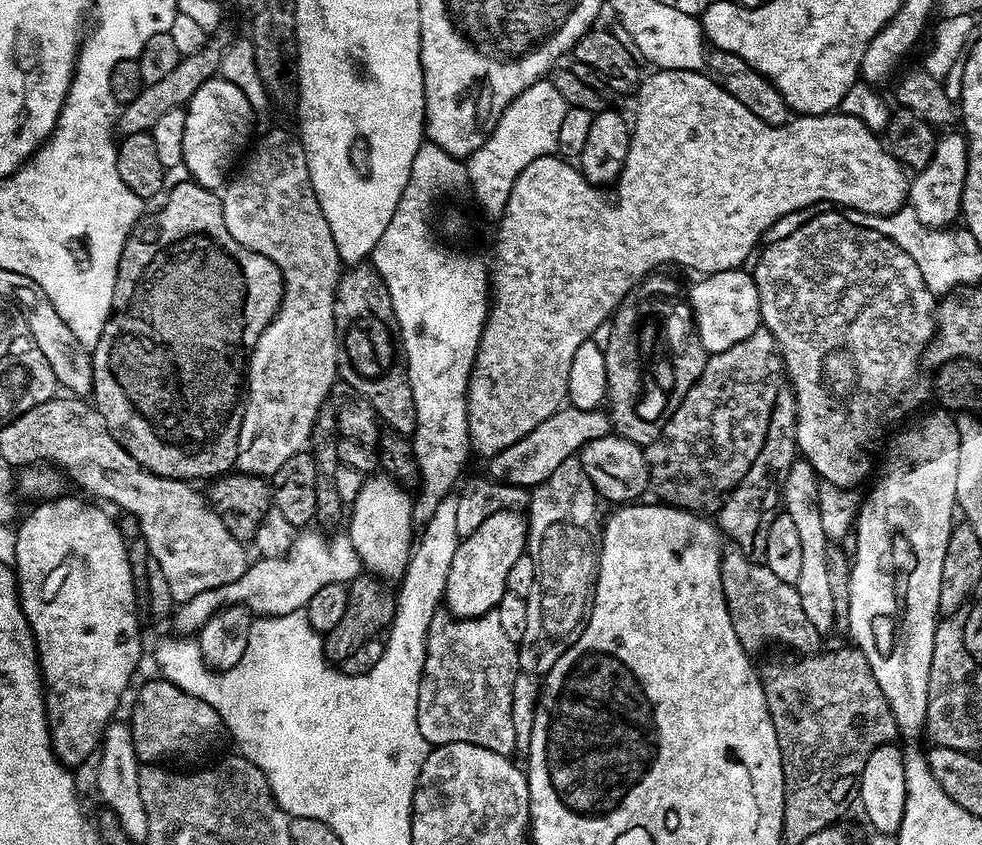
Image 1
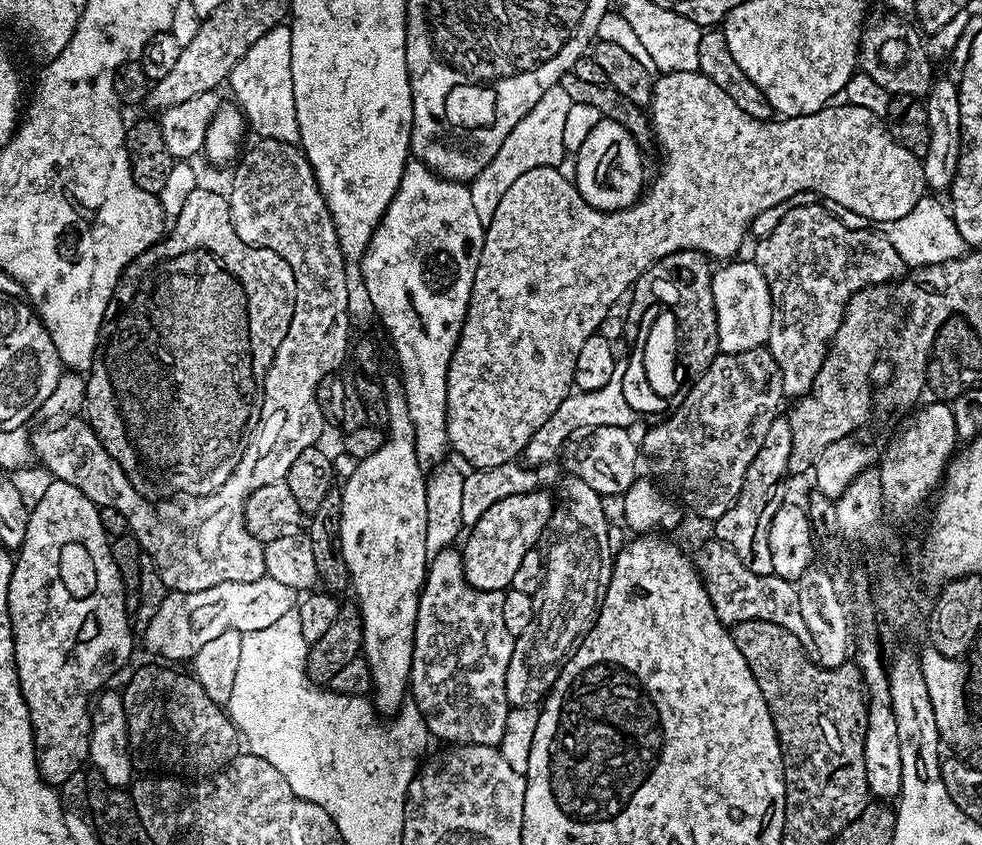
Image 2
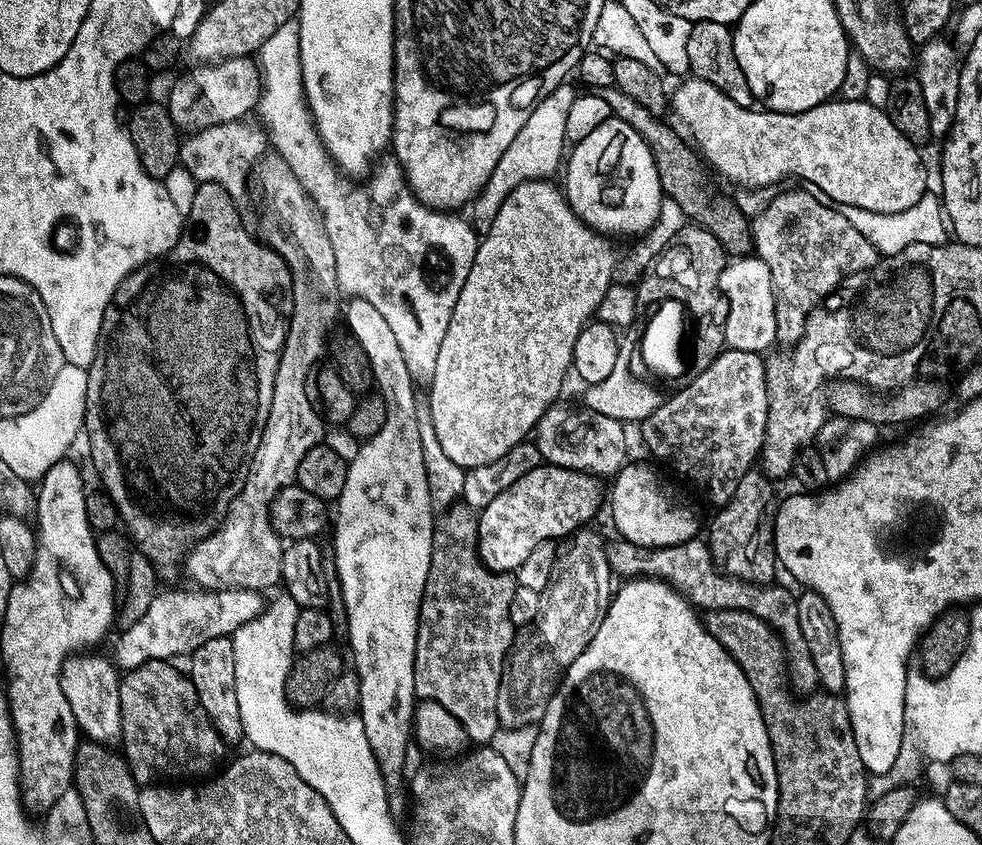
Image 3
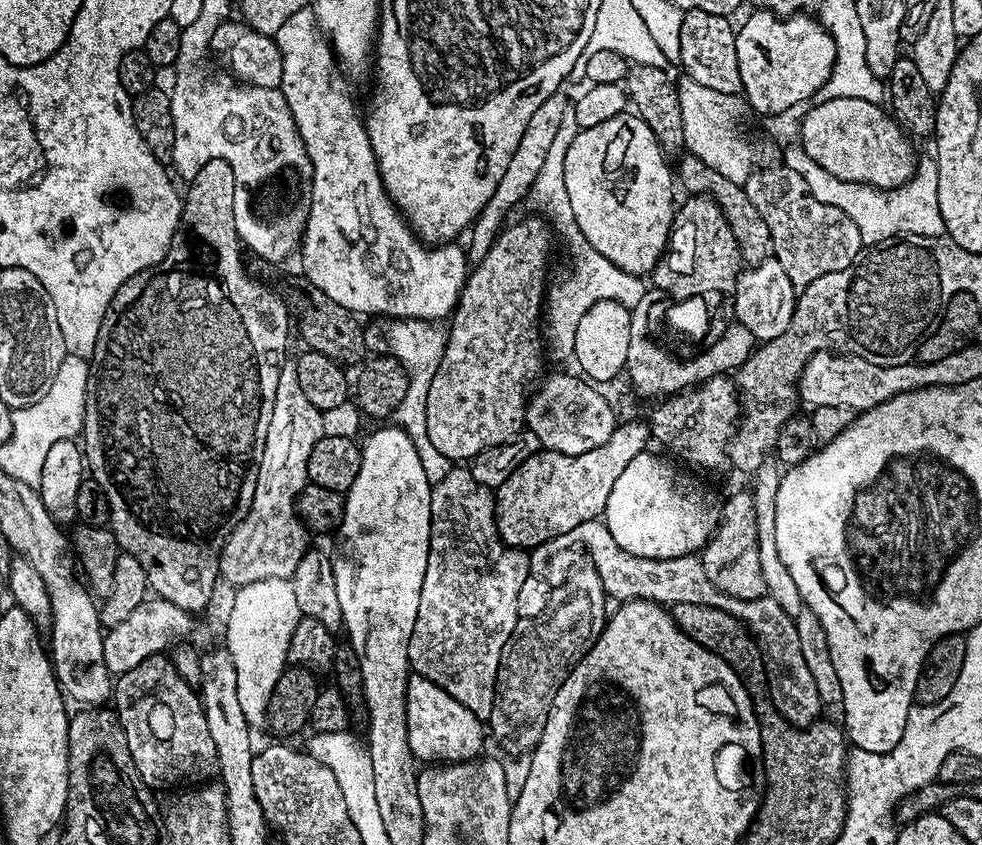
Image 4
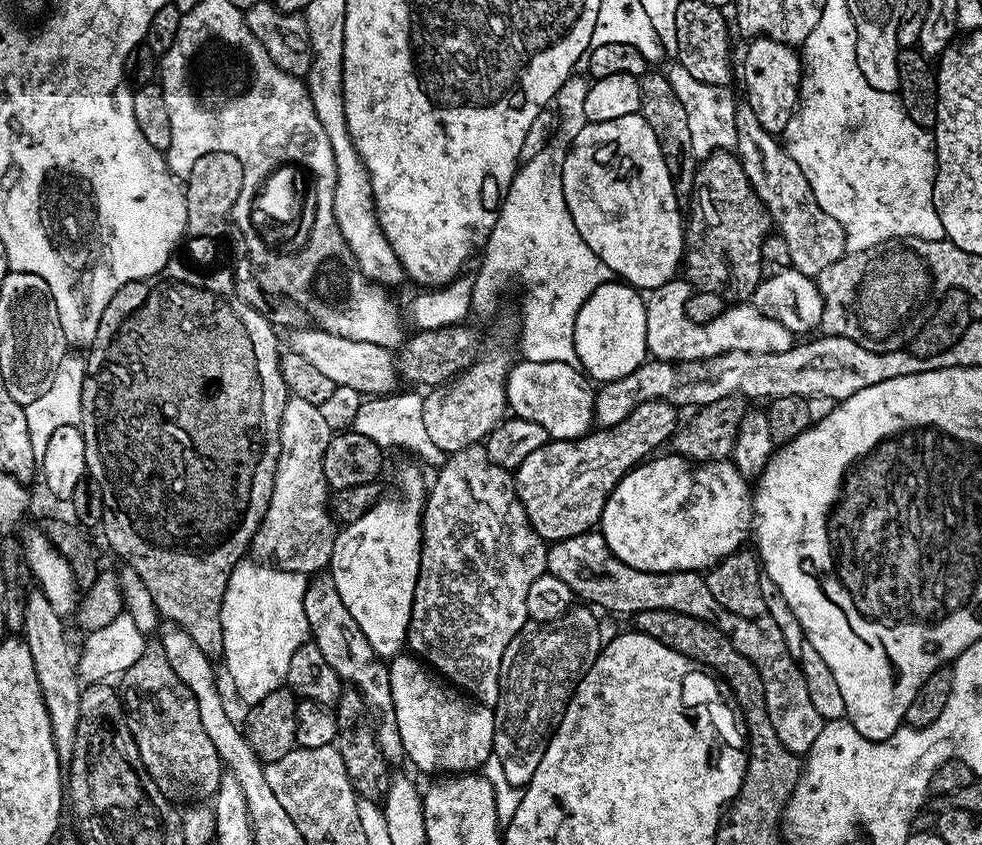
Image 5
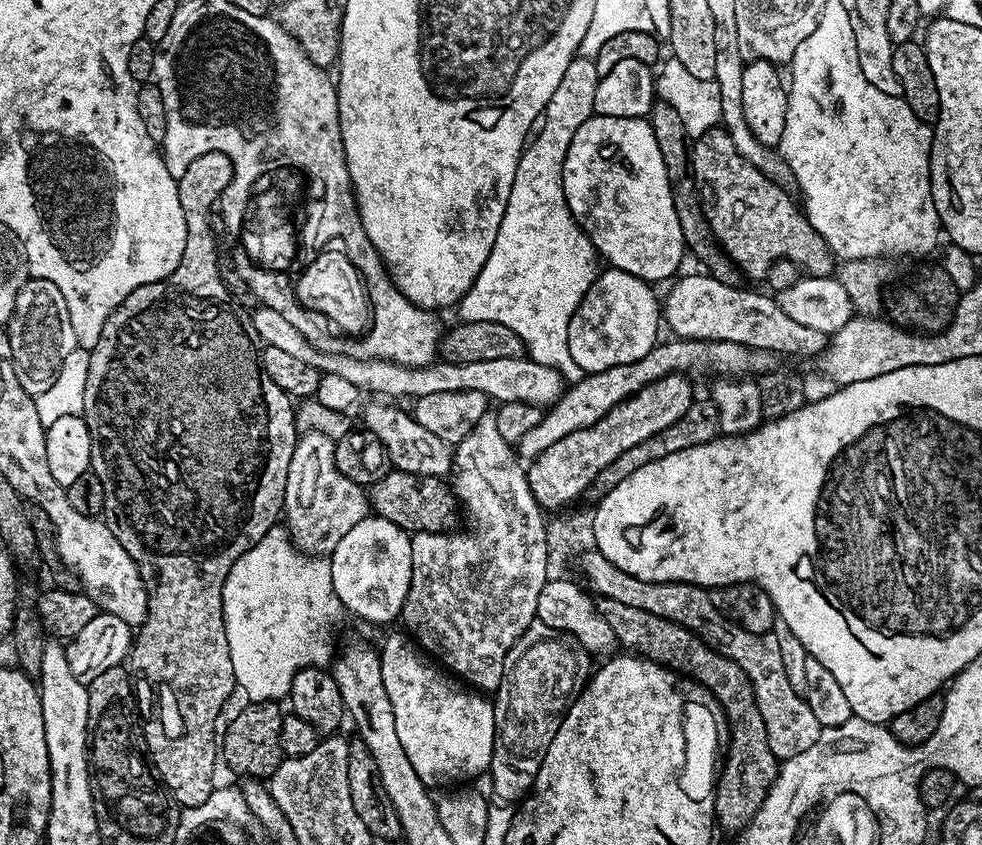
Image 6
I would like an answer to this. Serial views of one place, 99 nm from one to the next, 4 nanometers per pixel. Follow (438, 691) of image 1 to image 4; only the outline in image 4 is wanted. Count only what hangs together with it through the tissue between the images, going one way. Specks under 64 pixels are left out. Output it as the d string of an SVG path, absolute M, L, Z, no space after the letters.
M454 466L441 481L436 481L432 486L430 498L430 558L426 562L426 578L422 578L422 598L418 598L418 618L414 618L414 634L410 634L410 646L408 647L408 666L415 675L426 678L440 686L450 698L456 698L458 702L476 715L482 722L487 721L494 706L494 694L496 693L496 675L502 658L502 650L507 646L508 639L518 627L518 590L522 590L522 582L530 575L528 571L528 552L505 546L496 534L496 502L493 493L483 488L472 477L471 471L464 466Z

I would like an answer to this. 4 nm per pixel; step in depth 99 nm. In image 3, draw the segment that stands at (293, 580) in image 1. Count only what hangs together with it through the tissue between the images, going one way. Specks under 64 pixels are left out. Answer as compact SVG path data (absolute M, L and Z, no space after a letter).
M249 588L192 591L196 592L158 591L146 614L134 626L119 633L114 660L121 669L137 668L147 660L171 661L176 658L172 656L187 657L210 638L231 636L246 622L258 618L266 607L263 595Z

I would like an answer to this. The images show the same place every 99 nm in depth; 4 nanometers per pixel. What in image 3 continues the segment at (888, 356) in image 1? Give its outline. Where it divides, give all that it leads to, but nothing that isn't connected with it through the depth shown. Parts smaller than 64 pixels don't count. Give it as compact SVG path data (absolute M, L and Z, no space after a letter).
M784 192L765 206L764 213L757 220L751 221L755 255L766 262L772 275L772 288L776 291L776 338L781 345L794 346L802 339L812 311L820 307L845 278L874 268L878 263L876 247L845 218L843 211L812 192Z

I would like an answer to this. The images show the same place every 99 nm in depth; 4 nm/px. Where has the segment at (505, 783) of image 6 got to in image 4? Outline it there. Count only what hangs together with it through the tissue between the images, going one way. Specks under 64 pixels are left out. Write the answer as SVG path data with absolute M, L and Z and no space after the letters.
M585 570L557 608L555 605L543 618L517 627L508 639L496 675L494 706L486 721L491 739L493 736L508 754L531 753L542 738L550 706L562 682L602 634L606 623L604 600L606 593L598 574Z

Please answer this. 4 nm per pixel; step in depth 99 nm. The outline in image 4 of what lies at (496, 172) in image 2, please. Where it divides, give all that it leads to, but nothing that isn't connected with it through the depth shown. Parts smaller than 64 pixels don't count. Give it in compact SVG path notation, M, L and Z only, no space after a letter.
M559 92L551 95L546 102L538 106L534 115L527 123L526 130L523 131L522 140L519 142L514 154L511 155L510 162L507 163L506 170L502 174L494 194L483 207L479 218L469 229L469 244L466 244L466 255L469 263L477 264L485 260L489 253L490 246L499 236L505 222L508 212L524 197L531 193L534 179L546 162L547 151L550 150L551 143L557 138L558 130L561 128L562 118L568 111L568 101L566 102L565 93Z

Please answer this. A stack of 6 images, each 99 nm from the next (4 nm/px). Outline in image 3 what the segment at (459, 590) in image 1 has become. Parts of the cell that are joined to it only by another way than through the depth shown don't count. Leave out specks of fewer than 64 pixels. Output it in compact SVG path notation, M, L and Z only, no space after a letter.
M541 462L530 474L522 474L514 486L502 490L490 506L479 513L476 542L480 561L491 572L515 573L526 562L534 546L556 542L559 536L571 537L580 528L591 525L600 508L601 481L591 471L575 472Z

